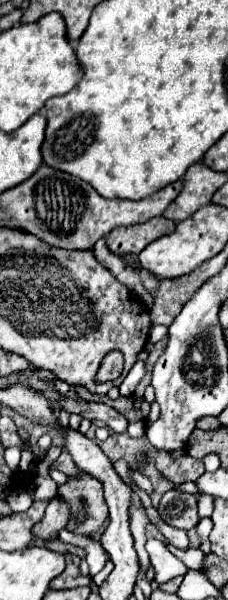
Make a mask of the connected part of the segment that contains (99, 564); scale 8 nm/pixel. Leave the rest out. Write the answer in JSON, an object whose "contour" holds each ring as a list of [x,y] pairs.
{"contour":[[[64,529],[60,531],[60,539],[64,543],[70,543],[70,545],[78,545],[86,551],[86,559],[90,563],[90,575],[96,575],[108,561],[108,553],[102,549],[102,545],[98,541],[94,541],[92,537],[80,537],[80,535],[74,535],[72,531]]]}

